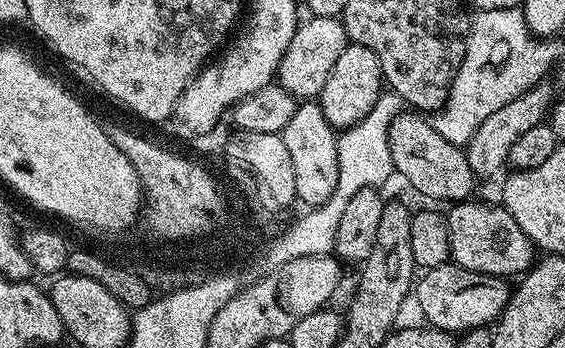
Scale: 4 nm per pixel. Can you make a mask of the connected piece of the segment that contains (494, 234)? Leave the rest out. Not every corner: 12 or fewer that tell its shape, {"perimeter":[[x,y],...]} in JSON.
{"perimeter":[[503,205],[447,208],[451,262],[523,276],[536,244]]}

